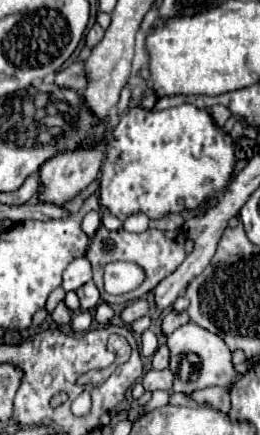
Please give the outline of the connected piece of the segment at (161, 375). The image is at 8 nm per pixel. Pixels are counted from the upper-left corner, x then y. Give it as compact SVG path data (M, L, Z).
M163 369L163 371L147 371L141 379L145 391L157 391L157 389L163 389L163 391L171 391L173 387L173 375L169 369Z

